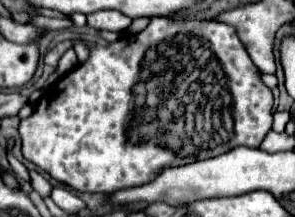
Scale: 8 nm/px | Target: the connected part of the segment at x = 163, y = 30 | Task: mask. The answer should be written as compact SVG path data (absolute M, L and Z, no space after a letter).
M151 18L149 26L139 32L133 38L121 38L113 44L101 46L101 44L91 44L89 46L89 58L75 66L71 72L67 72L63 78L59 78L55 84L47 86L43 90L43 96L33 108L33 114L19 124L19 134L21 134L21 152L23 156L33 162L37 168L45 170L51 178L57 182L63 182L71 186L77 192L101 192L101 194L113 194L123 188L133 188L147 184L163 172L163 168L171 166L183 166L191 164L195 160L205 160L219 156L223 152L229 152L235 146L249 146L257 148L265 134L271 130L273 124L273 96L269 88L259 80L259 70L255 68L253 60L249 58L245 46L241 44L237 32L233 26L223 24L223 22L213 22L213 20L177 20L177 18Z

